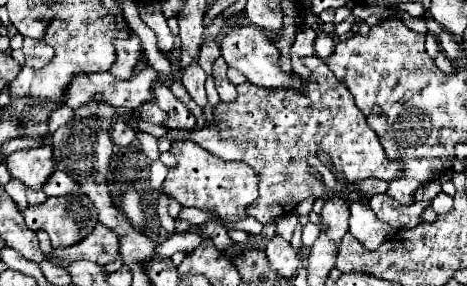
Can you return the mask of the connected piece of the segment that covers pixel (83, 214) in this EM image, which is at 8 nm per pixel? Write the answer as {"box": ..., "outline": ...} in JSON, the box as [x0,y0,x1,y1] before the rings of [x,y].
{"box":[22,193,98,247],"outline":[[[72,193],[72,195],[64,195],[64,197],[50,197],[48,201],[44,201],[42,205],[36,207],[28,207],[22,211],[26,227],[30,227],[32,231],[46,231],[50,235],[52,247],[70,247],[76,245],[78,241],[82,241],[84,237],[88,237],[92,233],[92,229],[98,223],[98,211],[94,209],[94,203],[90,201],[90,197],[86,197],[84,193]]]}

